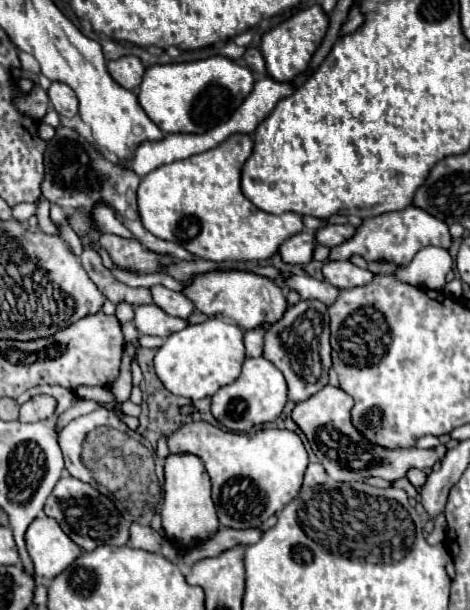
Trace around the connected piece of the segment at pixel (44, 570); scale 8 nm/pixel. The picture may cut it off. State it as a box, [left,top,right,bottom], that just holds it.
[27,516,83,580]

